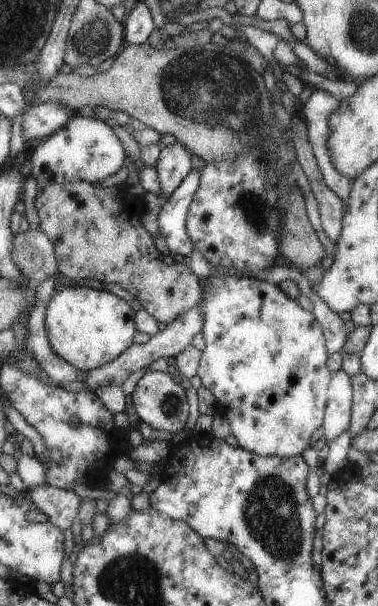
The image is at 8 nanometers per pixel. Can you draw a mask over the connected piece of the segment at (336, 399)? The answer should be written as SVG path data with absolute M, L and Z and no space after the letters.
M343 370L332 372L331 396L327 401L323 438L327 443L337 438L350 425L353 387L351 377Z

